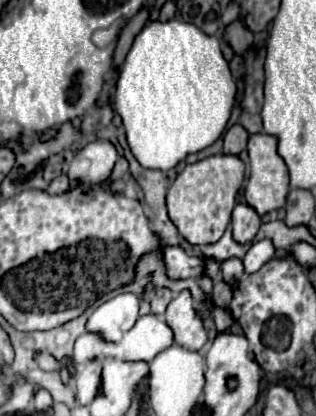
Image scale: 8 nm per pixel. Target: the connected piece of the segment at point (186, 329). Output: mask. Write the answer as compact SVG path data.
M182 290L166 308L166 324L174 332L178 346L186 350L200 350L208 342L208 332L202 318L194 310L194 302L188 290Z

